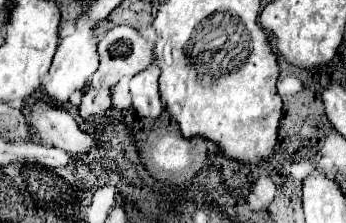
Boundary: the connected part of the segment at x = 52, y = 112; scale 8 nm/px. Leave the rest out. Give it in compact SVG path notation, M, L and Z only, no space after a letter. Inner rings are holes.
M41 101L29 109L27 115L29 125L33 131L53 147L65 149L73 157L85 155L97 147L93 135L79 129L77 121L63 109L53 107L47 101Z

